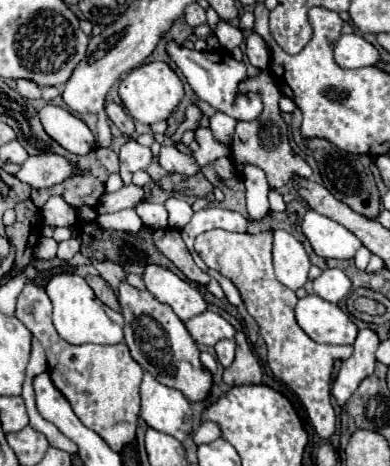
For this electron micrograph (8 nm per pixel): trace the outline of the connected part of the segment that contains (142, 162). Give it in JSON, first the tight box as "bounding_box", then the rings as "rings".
{"bounding_box":[119,138,153,186],"rings":[[[129,138],[121,150],[119,150],[119,162],[121,162],[121,180],[125,186],[131,184],[131,176],[137,170],[145,170],[153,160],[153,154],[149,148],[141,146],[139,142],[135,142],[133,138]]]}

